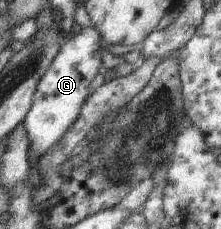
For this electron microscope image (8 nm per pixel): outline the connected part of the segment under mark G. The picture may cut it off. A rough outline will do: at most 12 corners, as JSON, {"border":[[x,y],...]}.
{"border":[[100,32],[63,39],[24,118],[40,156],[60,142],[101,66]]}

